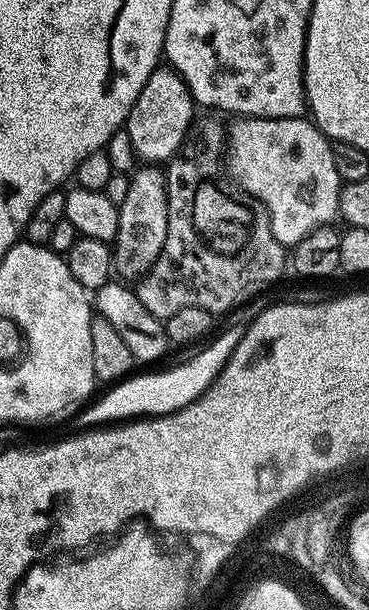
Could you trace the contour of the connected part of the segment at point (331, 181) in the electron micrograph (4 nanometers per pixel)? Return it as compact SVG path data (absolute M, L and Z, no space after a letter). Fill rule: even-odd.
M243 117L234 130L230 153L234 160L234 174L244 189L266 207L270 215L270 227L283 246L293 248L300 240L309 237L314 230L329 227L339 221L342 208L343 183L336 172L334 146L329 138L314 125L313 121L301 118L247 118Z

